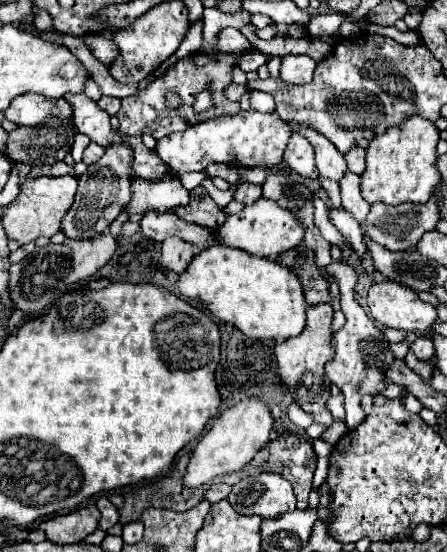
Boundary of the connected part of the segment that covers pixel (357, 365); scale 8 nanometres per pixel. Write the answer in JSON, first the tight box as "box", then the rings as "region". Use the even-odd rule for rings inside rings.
{"box":[326,264,394,430],"region":[[[330,264],[328,272],[334,276],[334,280],[340,286],[340,302],[342,302],[342,312],[346,314],[346,324],[334,334],[336,342],[336,356],[330,366],[326,366],[326,376],[342,390],[344,394],[344,404],[346,404],[346,426],[348,430],[354,430],[364,420],[364,412],[360,406],[360,400],[364,394],[378,394],[380,390],[386,388],[386,372],[392,362],[394,362],[394,352],[390,350],[390,342],[382,334],[380,328],[374,326],[372,318],[366,316],[364,308],[354,300],[354,286],[356,286],[356,274],[354,270],[346,264]]]}

